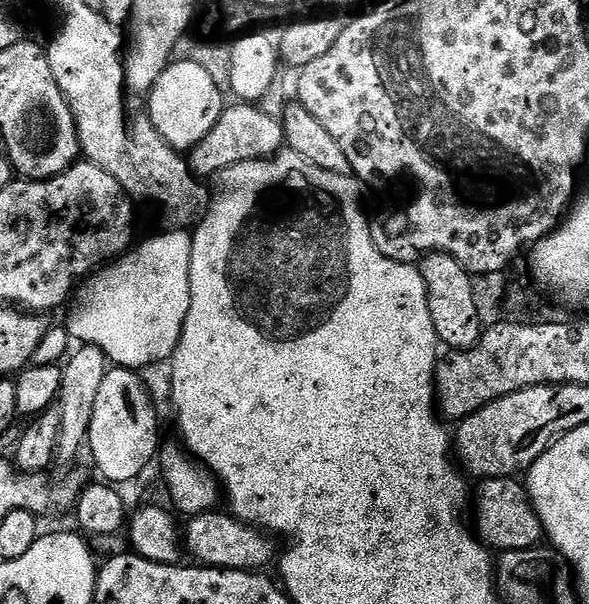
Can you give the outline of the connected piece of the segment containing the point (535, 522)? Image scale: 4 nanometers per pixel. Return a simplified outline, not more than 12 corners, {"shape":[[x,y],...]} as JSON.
{"shape":[[518,477],[485,478],[473,530],[495,552],[544,541]]}

